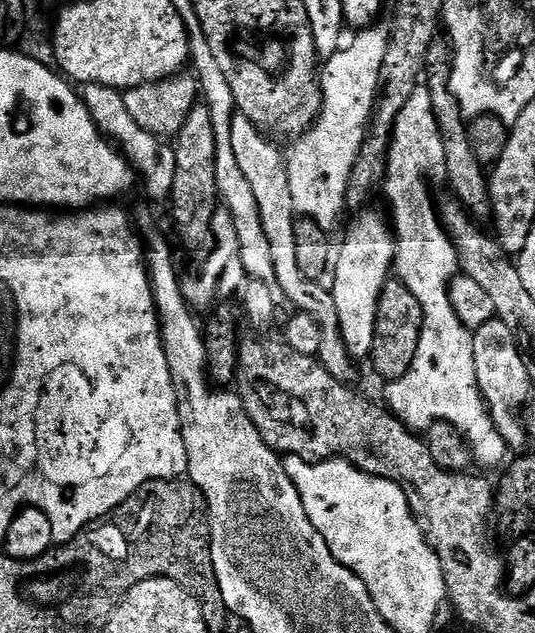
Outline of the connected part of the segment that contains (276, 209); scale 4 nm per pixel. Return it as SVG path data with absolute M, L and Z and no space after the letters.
M235 115L231 123L231 141L233 154L239 163L241 174L247 179L255 195L259 208L260 223L263 234L268 239L269 254L272 255L272 267L276 269L276 281L280 285L285 300L294 304L297 312L306 314L320 327L320 351L317 360L336 380L346 383L354 373L355 362L346 349L346 338L340 335L338 319L338 302L335 294L325 289L325 284L307 279L300 271L300 263L296 263L296 235L294 227L296 214L290 204L290 188L286 174L286 162L283 154L273 140L261 133L247 117Z

